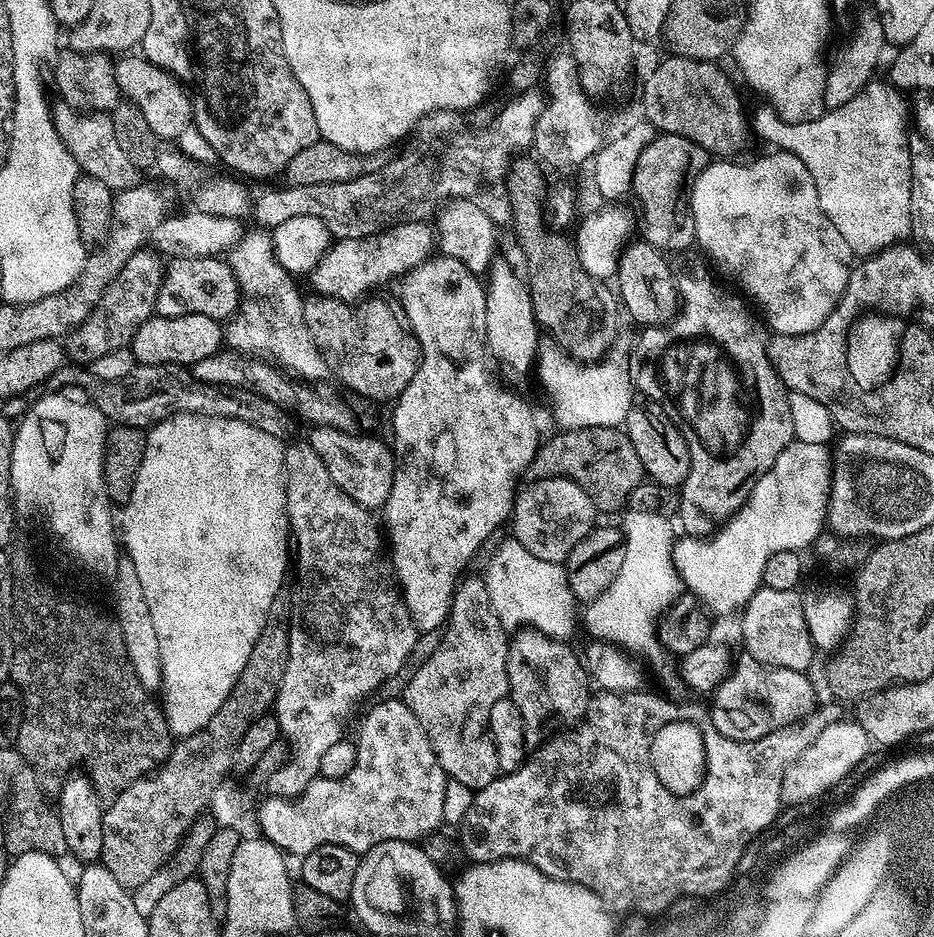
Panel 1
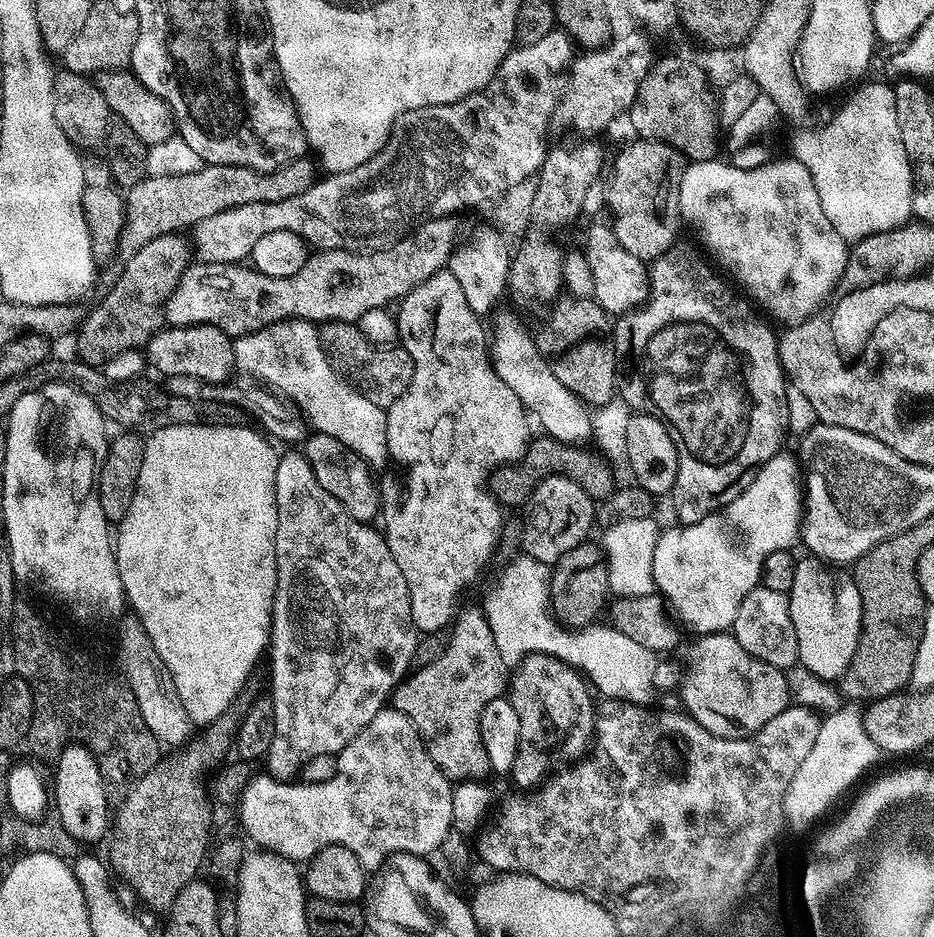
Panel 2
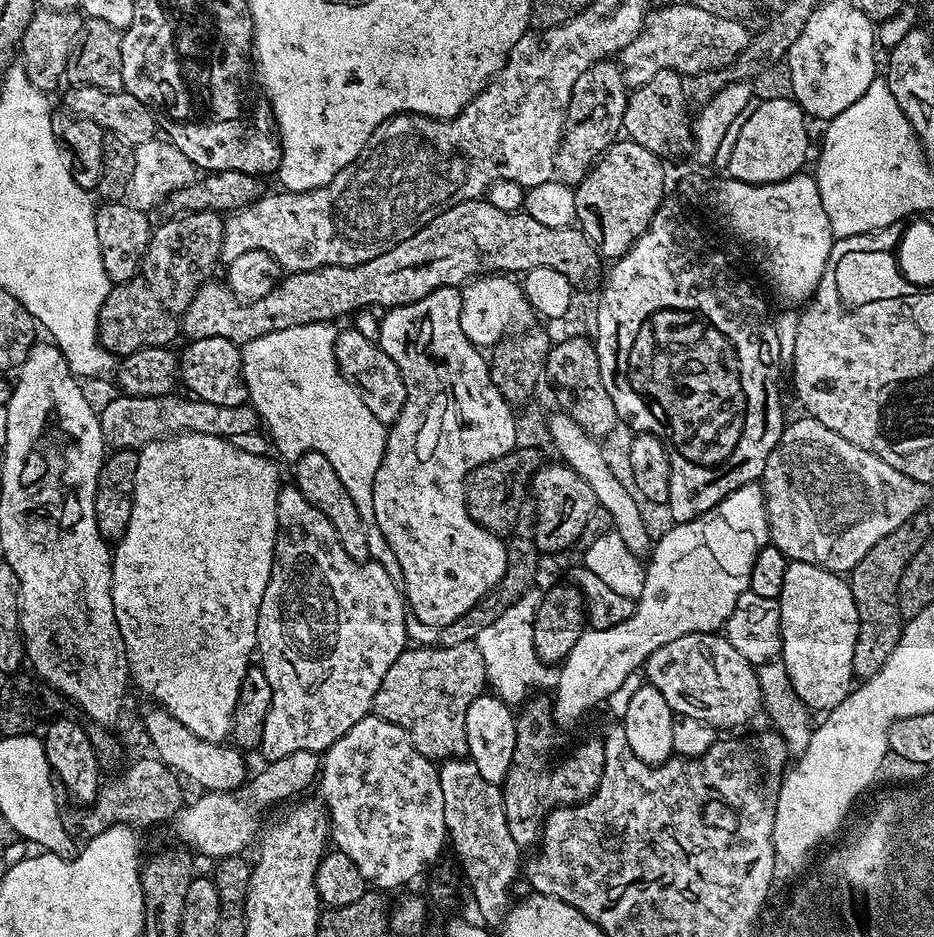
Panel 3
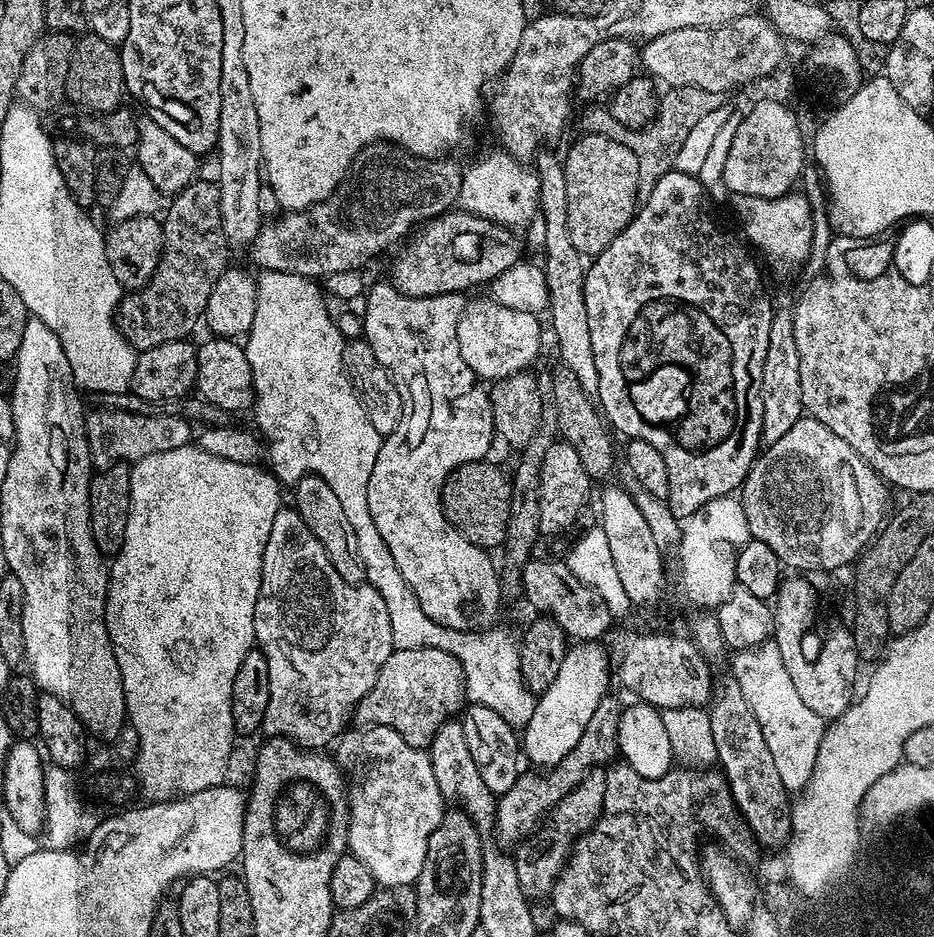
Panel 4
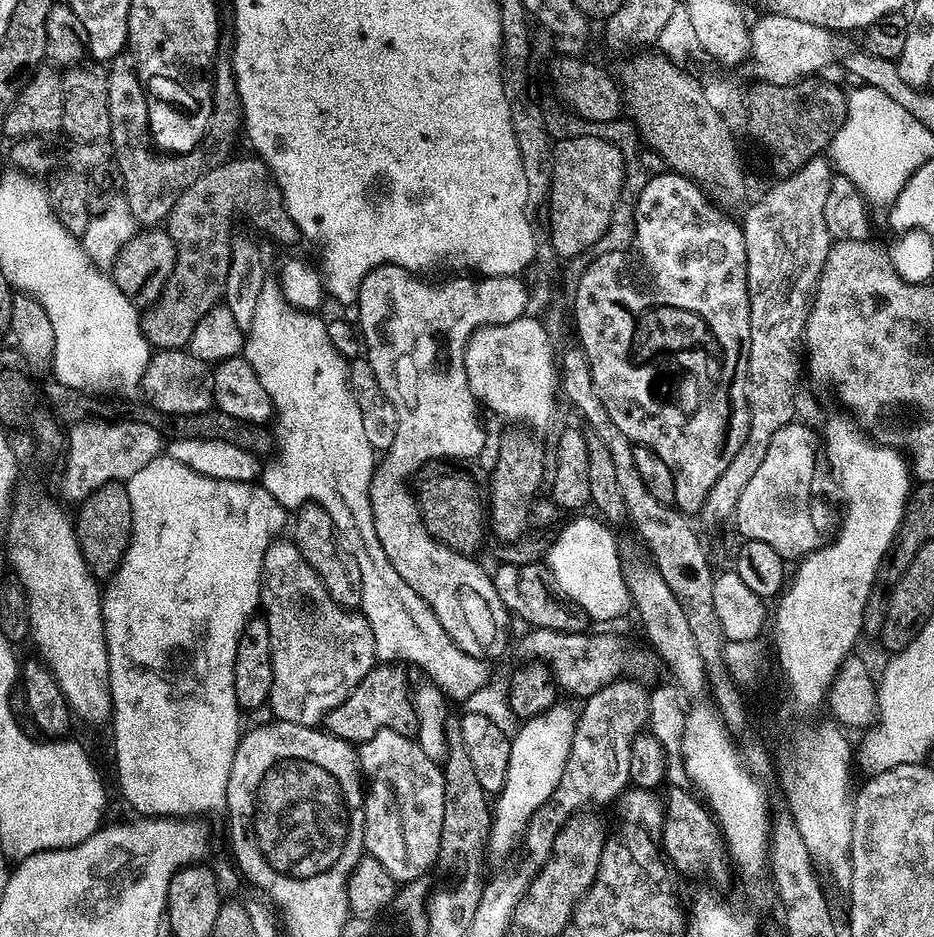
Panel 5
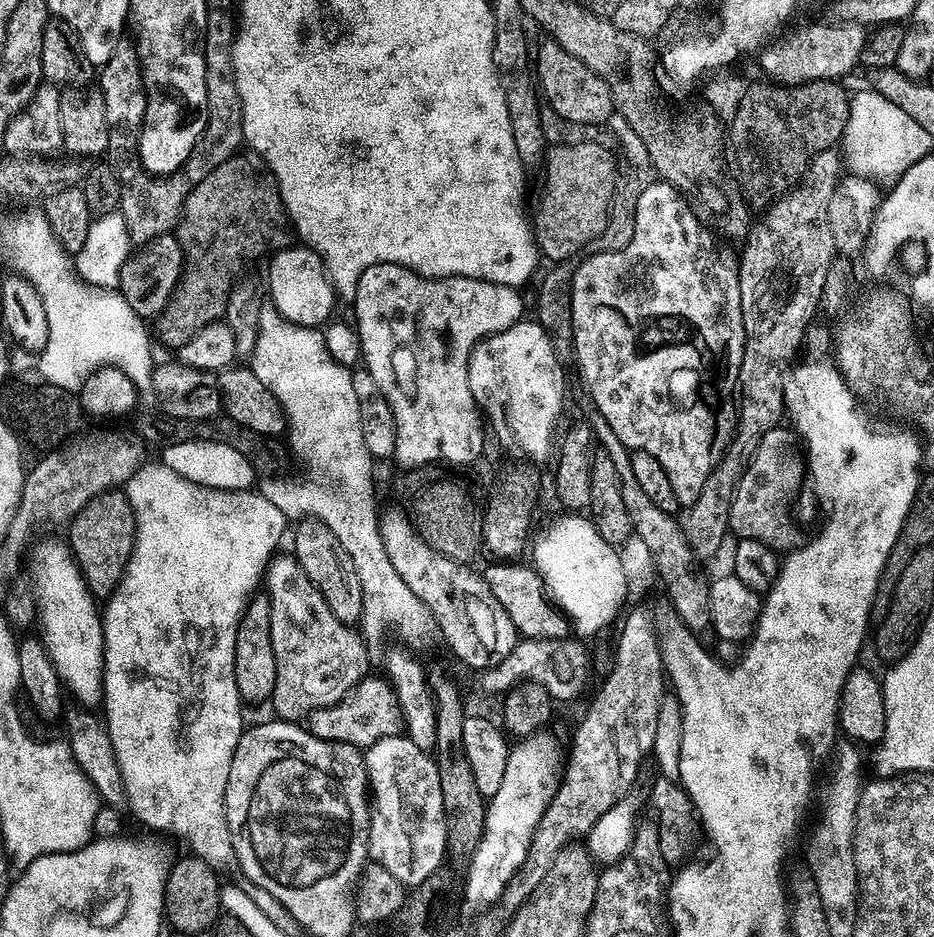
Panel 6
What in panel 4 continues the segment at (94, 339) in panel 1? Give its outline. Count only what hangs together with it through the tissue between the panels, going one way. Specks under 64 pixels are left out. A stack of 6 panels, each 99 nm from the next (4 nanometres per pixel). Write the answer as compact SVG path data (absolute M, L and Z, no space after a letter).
M203 178L186 185L182 191L171 197L172 205L162 216L164 229L164 252L156 267L156 273L148 280L148 285L121 295L120 304L116 308L116 328L126 338L126 342L134 349L143 350L150 346L162 346L162 342L187 340L193 334L196 323L201 323L208 305L210 294L214 290L214 282L229 267L229 245L222 230L222 210L220 209L220 189Z

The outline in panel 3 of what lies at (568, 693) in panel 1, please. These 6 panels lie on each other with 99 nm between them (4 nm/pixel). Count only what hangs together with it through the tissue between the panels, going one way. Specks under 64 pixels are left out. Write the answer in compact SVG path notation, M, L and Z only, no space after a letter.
M529 699L516 716L514 758L502 785L506 823L521 850L528 850L531 844L533 847L539 841L544 817L552 809L582 804L590 799L596 793L604 769L604 742L600 738L578 745L553 772L548 769L548 755L556 740L558 724L553 717L553 705L547 699L536 699Z

